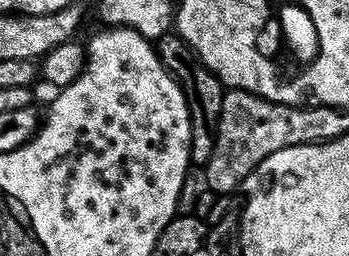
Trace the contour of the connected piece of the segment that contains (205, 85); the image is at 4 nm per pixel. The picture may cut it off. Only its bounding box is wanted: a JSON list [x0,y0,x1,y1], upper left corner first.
[156,34,224,166]

